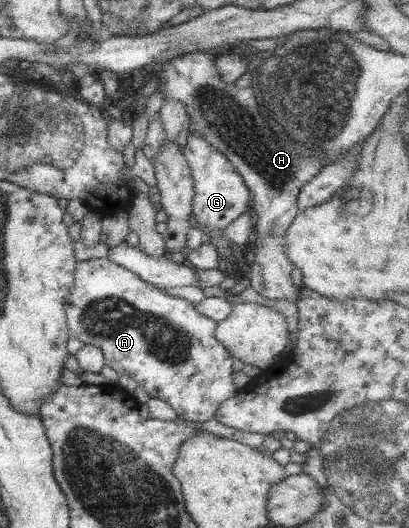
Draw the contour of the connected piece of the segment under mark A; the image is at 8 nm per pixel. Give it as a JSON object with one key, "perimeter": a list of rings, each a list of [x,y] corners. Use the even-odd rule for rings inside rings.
{"perimeter":[[[104,257],[77,261],[74,278],[74,288],[65,302],[70,338],[98,346],[104,354],[105,365],[120,376],[126,374],[136,380],[151,398],[170,404],[177,417],[198,423],[210,421],[220,404],[240,391],[231,379],[233,357],[215,336],[218,322],[201,315],[192,302],[170,296]]]}

